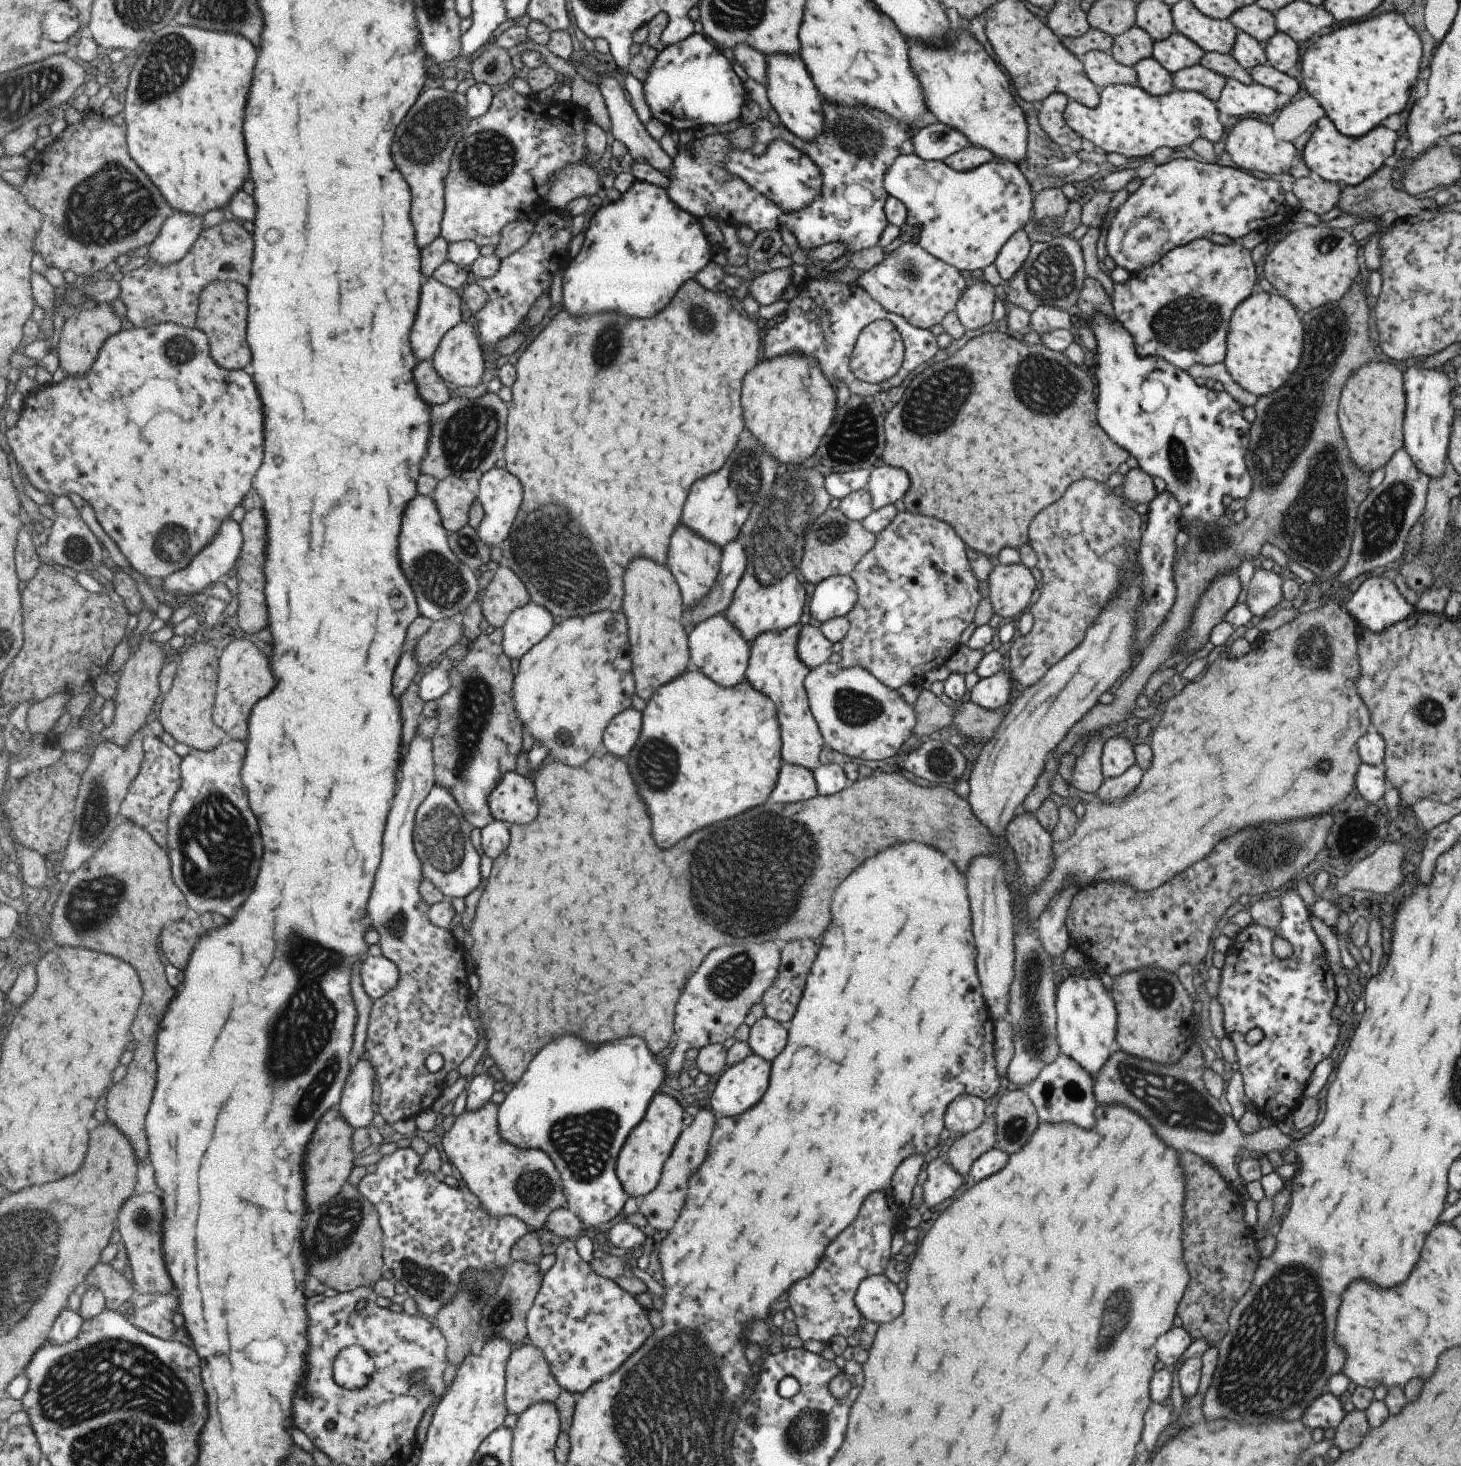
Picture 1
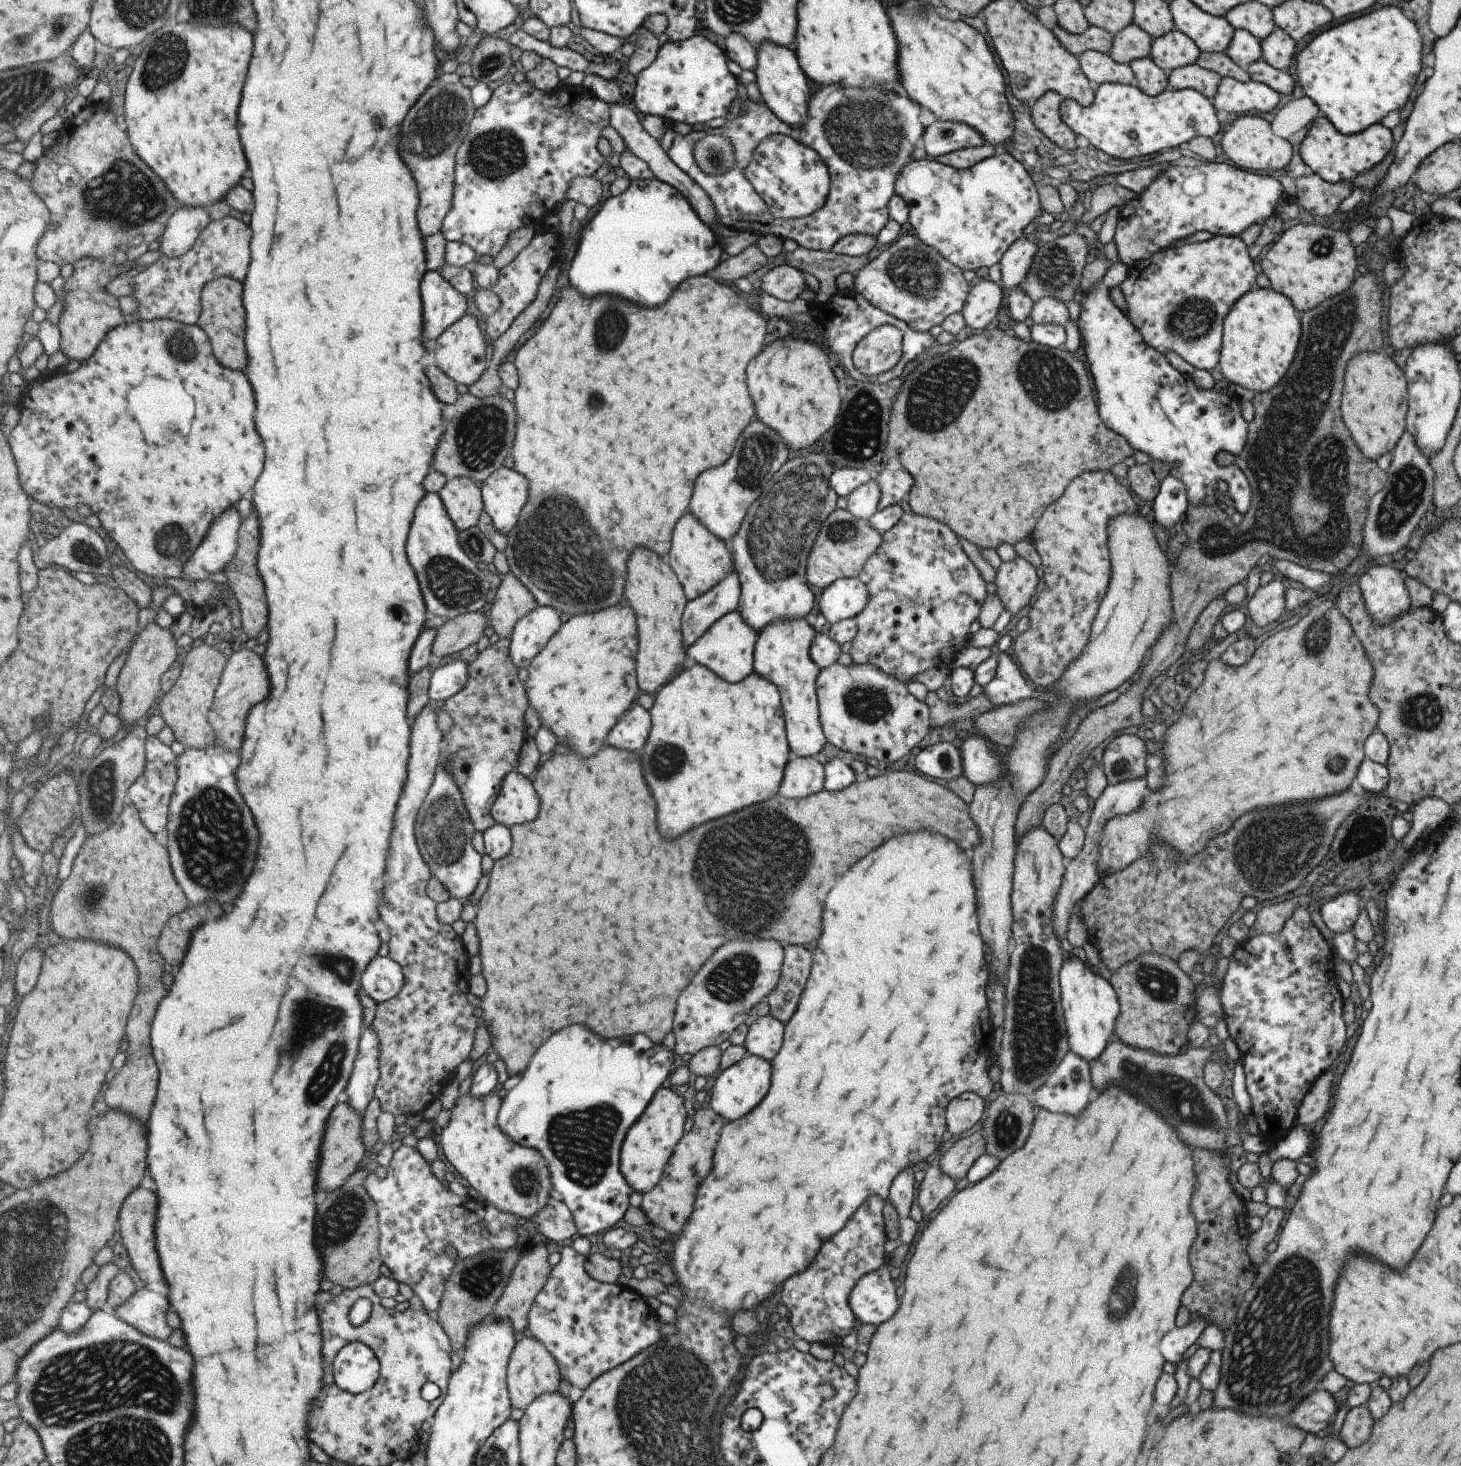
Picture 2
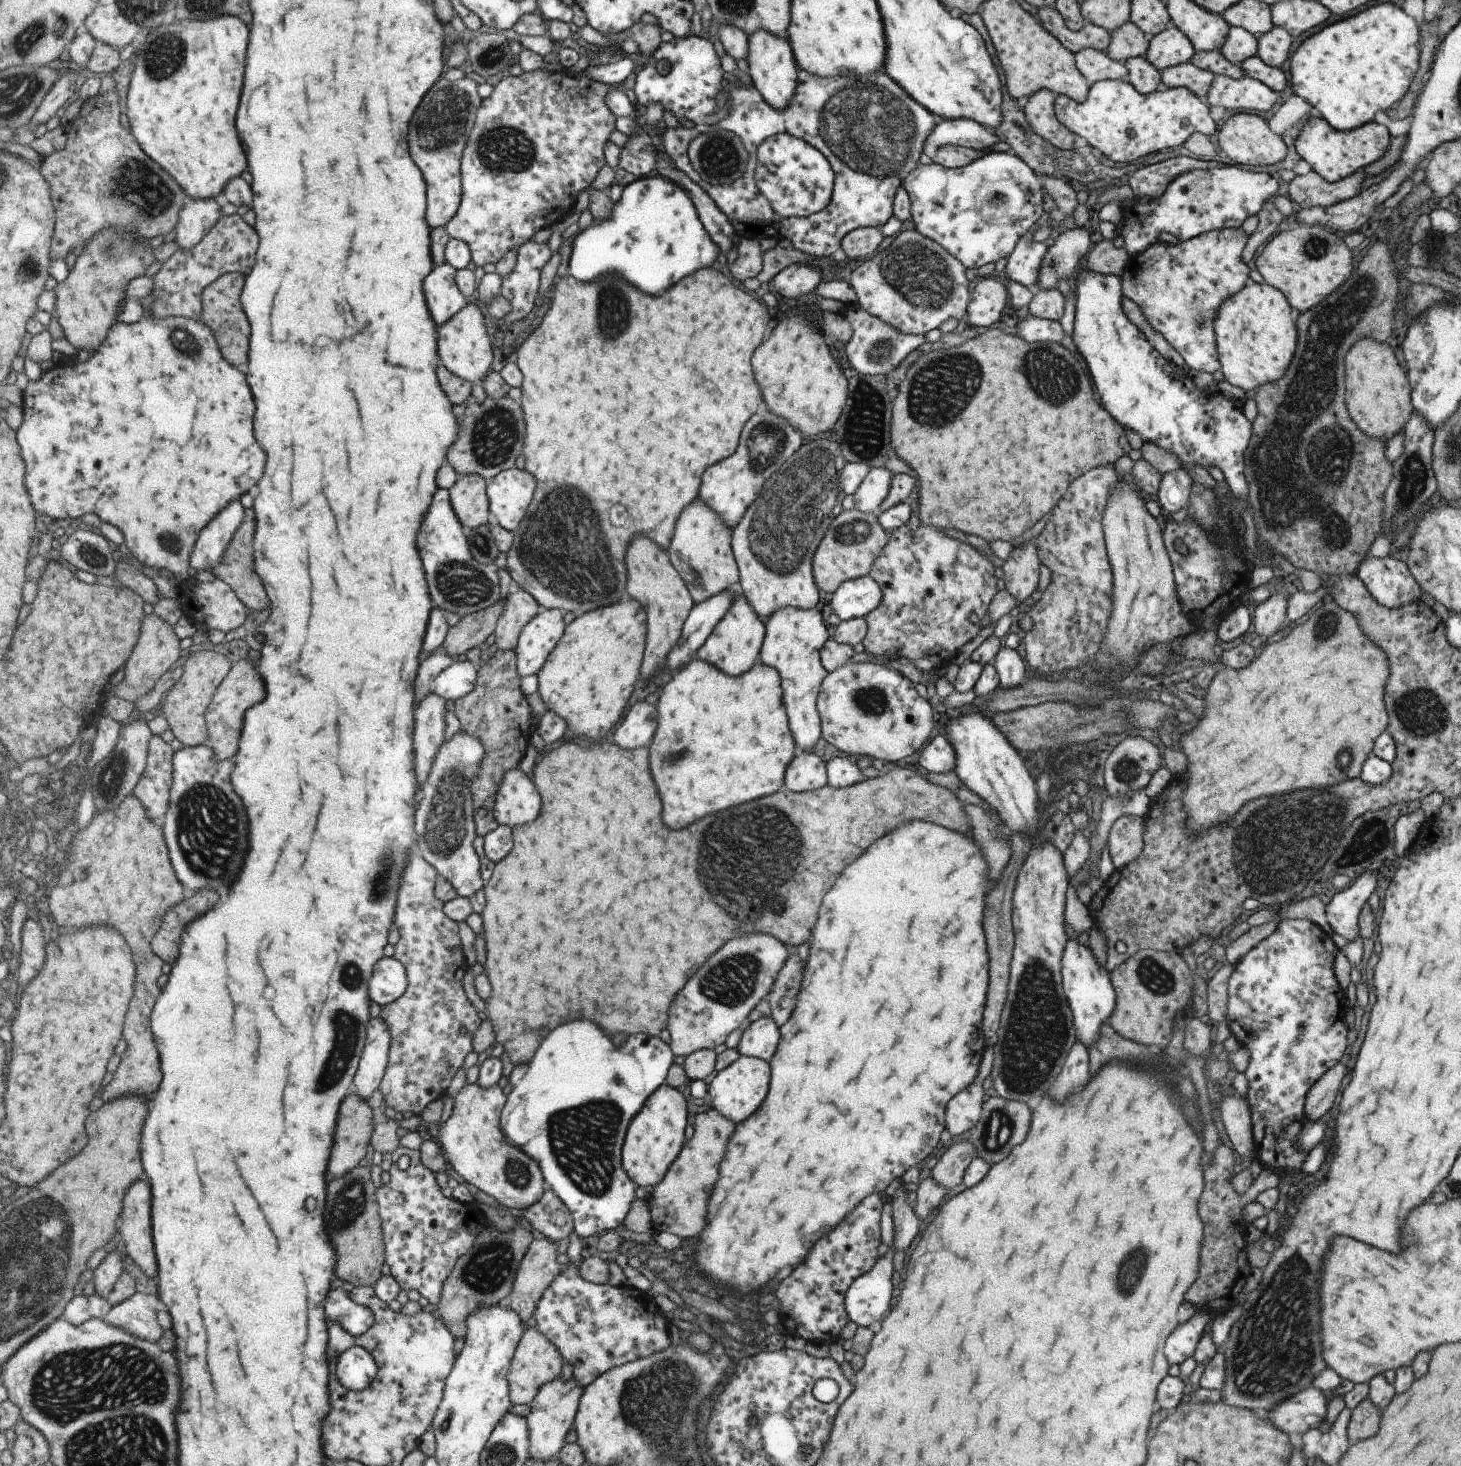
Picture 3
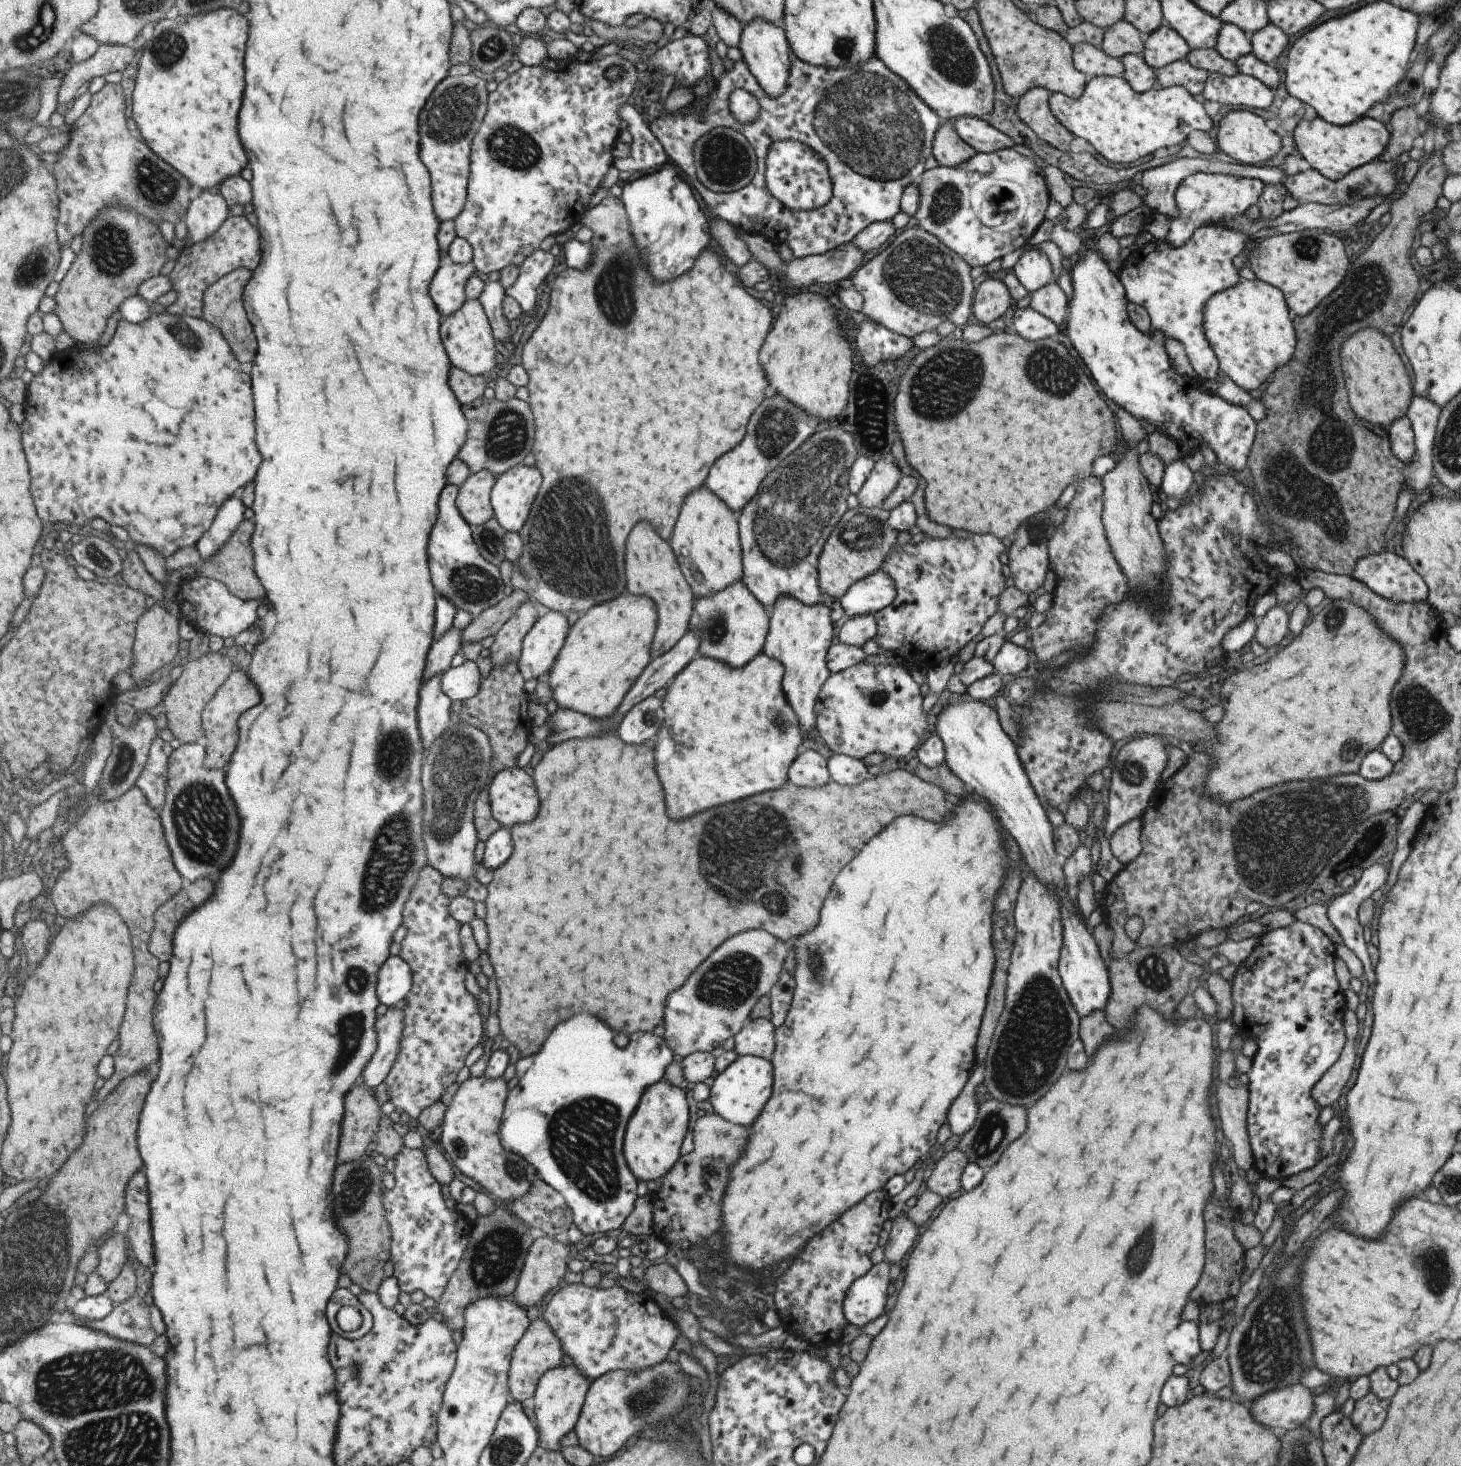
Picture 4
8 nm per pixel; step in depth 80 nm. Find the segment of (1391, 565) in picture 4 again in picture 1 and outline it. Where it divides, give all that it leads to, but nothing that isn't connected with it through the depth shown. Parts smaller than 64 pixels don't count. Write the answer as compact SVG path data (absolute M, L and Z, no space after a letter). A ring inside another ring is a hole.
M1379 575L1367 577L1340 606L1343 606L1345 612L1355 620L1355 626L1365 627L1371 632L1381 632L1384 628L1407 618L1414 611L1413 606L1401 597L1395 583Z

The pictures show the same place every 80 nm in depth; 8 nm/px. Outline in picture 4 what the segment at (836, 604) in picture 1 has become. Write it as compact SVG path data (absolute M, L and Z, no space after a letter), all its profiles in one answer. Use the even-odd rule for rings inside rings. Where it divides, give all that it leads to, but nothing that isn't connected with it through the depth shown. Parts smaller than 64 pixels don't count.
M883 570L857 580L837 599L843 611L843 619L864 614L873 615L885 608L895 598L893 588L893 580Z

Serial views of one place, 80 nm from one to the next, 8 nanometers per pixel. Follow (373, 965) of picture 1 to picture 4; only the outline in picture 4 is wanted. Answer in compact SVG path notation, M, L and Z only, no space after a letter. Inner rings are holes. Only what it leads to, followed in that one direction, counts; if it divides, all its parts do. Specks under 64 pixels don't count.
M390 956L378 974L378 998L388 1008L401 1005L413 989L413 970L401 958Z

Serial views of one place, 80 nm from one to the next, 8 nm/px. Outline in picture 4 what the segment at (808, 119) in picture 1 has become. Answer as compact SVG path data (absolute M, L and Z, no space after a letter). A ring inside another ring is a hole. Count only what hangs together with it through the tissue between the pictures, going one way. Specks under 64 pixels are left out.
M751 20L749 24L742 26L739 51L749 74L755 78L755 82L763 92L771 96L771 99L779 99L779 96L787 90L791 54L782 27L767 24L765 20Z

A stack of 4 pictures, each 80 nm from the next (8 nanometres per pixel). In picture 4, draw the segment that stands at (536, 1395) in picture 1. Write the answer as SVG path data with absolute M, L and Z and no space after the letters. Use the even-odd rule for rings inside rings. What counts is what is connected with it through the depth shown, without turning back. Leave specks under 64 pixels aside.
M536 1319L531 1322L526 1336L523 1336L522 1343L515 1348L514 1358L510 1369L510 1395L512 1399L523 1404L530 1403L538 1391L539 1382L547 1374L559 1368L567 1359L567 1352L553 1328L546 1320Z

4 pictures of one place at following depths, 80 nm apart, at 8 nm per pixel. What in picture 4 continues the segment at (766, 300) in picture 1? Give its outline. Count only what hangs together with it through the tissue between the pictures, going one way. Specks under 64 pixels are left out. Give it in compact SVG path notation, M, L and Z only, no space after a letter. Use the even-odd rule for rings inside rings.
M841 244L831 252L805 257L793 257L787 263L785 286L795 291L803 291L810 284L833 284L851 275L863 260L863 252L857 246Z

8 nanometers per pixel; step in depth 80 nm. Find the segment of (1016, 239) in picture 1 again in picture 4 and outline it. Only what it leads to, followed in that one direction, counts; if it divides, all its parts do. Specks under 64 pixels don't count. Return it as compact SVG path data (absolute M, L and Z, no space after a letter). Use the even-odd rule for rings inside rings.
M1037 246L1024 250L1011 268L1011 272L1029 293L1052 282L1051 266Z

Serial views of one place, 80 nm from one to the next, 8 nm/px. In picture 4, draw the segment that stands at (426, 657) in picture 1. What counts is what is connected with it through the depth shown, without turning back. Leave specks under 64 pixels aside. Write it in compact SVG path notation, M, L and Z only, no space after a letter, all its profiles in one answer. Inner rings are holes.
M515 589L510 596L501 600L492 608L487 608L482 615L473 617L466 628L463 628L463 644L479 643L487 636L496 636L499 630L505 626L509 618L521 608L523 602L527 602L530 596L523 589Z

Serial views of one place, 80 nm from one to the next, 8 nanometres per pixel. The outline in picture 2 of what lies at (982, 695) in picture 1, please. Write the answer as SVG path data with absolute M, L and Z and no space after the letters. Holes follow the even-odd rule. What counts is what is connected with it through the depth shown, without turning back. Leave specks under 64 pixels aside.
M1003 651L995 657L996 673L989 684L982 687L984 697L997 706L1014 703L1020 699L1036 698L1044 702L1054 702L1056 696L1049 692L1037 692L1021 674L1014 659Z

